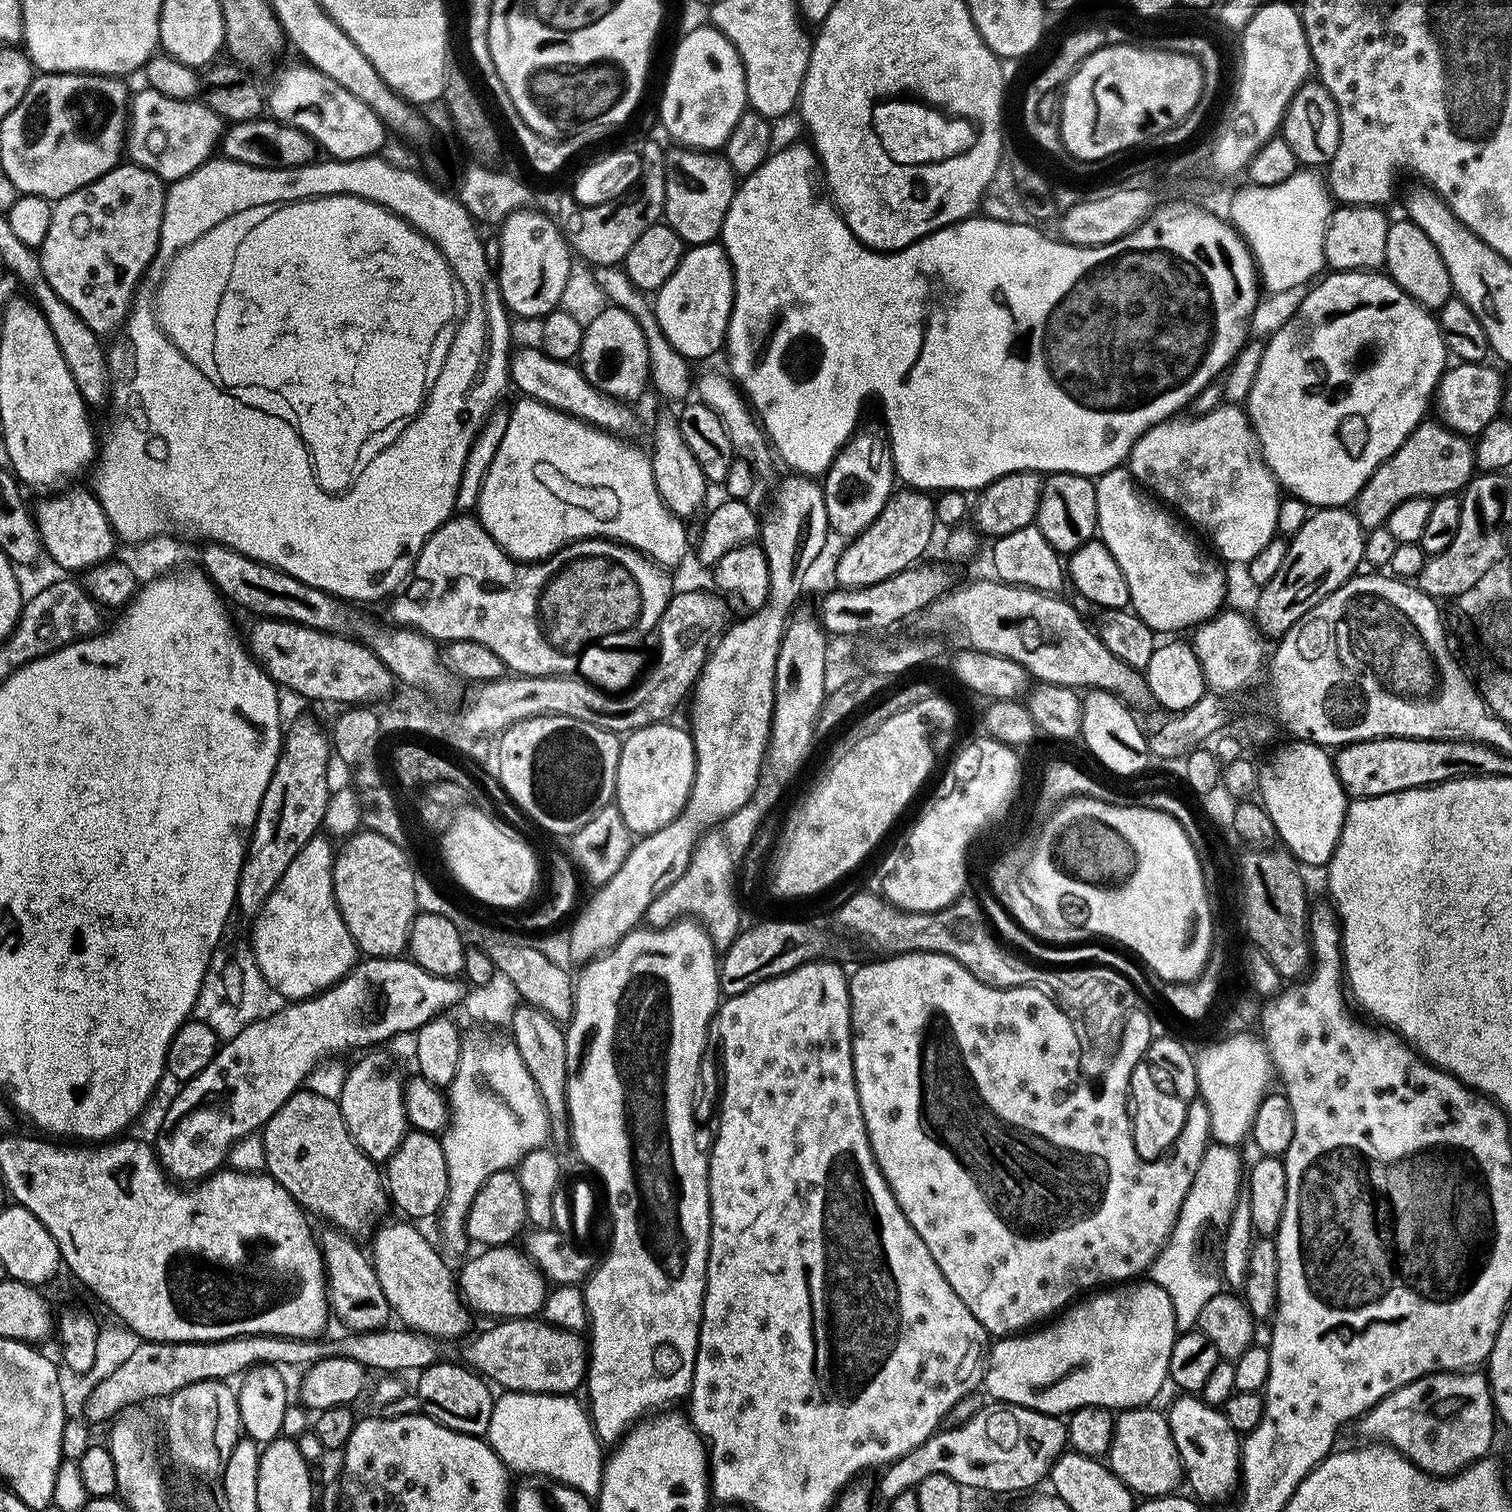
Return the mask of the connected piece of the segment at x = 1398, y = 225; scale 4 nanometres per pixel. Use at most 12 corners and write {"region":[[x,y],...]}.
{"region":[[1407,218],[1386,234],[1386,275],[1423,308],[1454,293],[1442,254]]}

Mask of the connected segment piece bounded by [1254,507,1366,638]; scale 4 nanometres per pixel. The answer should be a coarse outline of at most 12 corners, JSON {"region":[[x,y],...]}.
{"region":[[1321,508],[1259,589],[1265,637],[1295,628],[1364,564],[1355,511]]}

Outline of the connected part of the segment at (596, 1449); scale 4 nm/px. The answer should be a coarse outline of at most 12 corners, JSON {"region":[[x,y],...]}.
{"region":[[505,1391],[505,1468],[599,1497],[606,1452],[572,1394]]}

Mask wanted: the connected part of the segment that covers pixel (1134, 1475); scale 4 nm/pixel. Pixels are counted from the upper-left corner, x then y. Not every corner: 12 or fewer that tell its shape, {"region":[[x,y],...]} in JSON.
{"region":[[1156,1406],[1115,1417],[1106,1463],[1137,1497],[1167,1496],[1184,1465]]}

